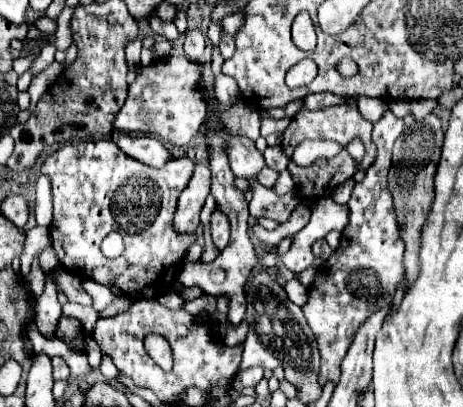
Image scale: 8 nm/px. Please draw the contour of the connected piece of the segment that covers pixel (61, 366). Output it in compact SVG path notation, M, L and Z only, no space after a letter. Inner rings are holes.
M53 358L53 378L55 380L67 380L69 378L69 366L63 358Z

